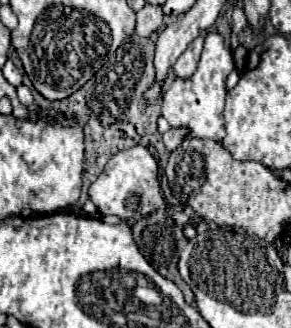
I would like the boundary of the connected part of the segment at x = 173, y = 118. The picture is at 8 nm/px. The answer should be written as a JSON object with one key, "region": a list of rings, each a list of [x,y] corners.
{"region":[[[208,32],[204,40],[204,50],[198,62],[196,72],[188,80],[174,80],[170,90],[164,96],[162,104],[162,116],[170,122],[170,126],[188,126],[190,136],[188,138],[210,138],[216,142],[222,142],[226,136],[224,130],[224,98],[226,88],[224,80],[234,70],[234,60],[230,50],[224,46],[224,38],[220,32]]]}

